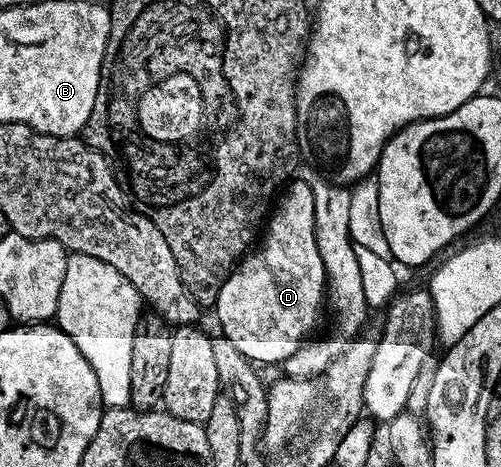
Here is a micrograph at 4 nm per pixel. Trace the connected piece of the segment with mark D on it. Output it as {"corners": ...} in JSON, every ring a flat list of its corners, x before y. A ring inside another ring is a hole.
{"corners":[[293,180,280,198,264,227,261,250,246,253,234,266,215,307,220,333,254,364,288,360,312,335,321,318,321,305,327,302,325,269,319,260,319,244,315,244,311,188,304,180]]}

